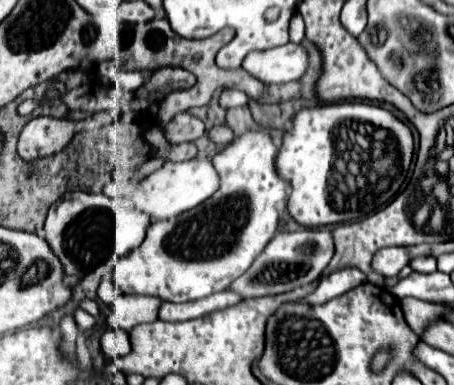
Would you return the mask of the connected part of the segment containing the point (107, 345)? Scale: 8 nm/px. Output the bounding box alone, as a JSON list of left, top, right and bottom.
[101,330,131,360]

